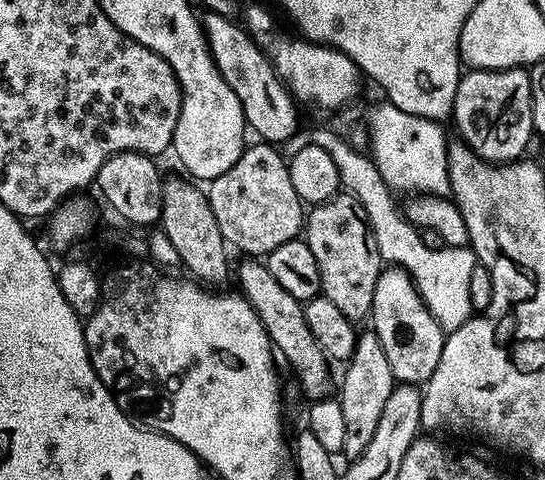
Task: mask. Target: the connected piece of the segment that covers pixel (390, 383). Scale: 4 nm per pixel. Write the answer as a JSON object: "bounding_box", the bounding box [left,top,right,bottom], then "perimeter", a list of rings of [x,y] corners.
{"bounding_box":[338,328,398,460],"perimeter":[[[364,328],[356,335],[354,352],[343,367],[344,379],[338,382],[338,401],[344,418],[344,439],[342,454],[351,460],[362,456],[370,445],[370,439],[378,429],[378,420],[382,417],[382,407],[390,400],[390,392],[398,384],[394,372],[390,372],[390,363],[386,360],[386,352],[382,348],[382,340],[370,328]]]}

